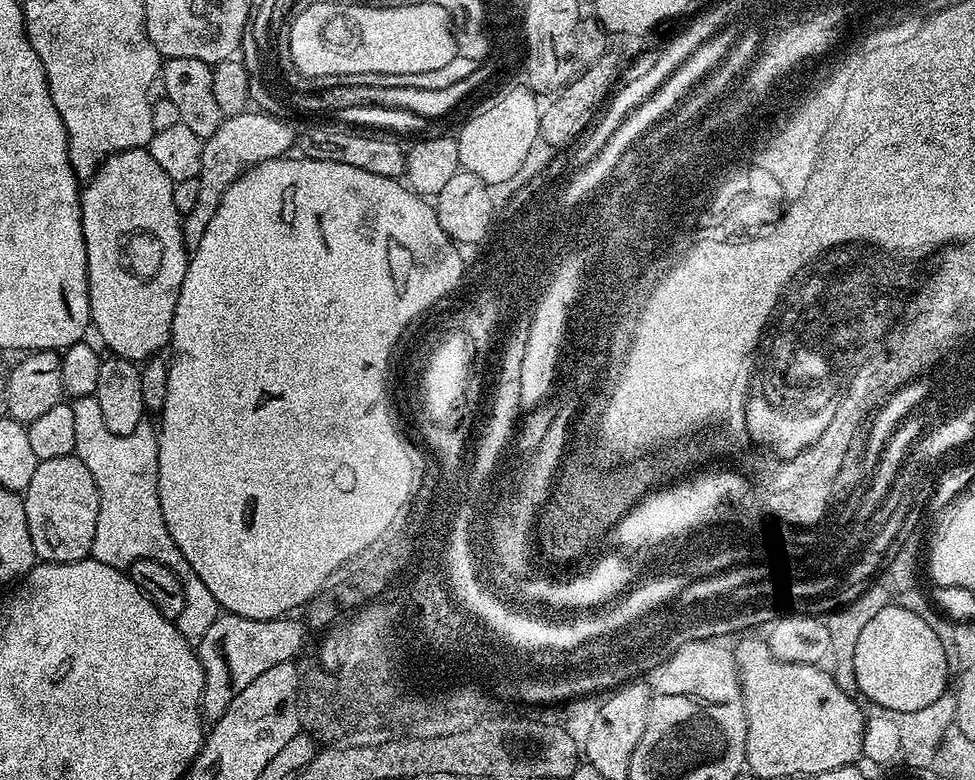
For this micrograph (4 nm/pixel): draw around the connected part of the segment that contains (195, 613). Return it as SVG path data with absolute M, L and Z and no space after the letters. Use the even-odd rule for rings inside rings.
M95 395L77 396L71 401L74 410L74 440L76 442L75 455L94 474L94 482L98 486L100 495L100 509L98 510L98 526L94 530L94 546L91 559L102 562L111 568L127 570L130 565L139 560L153 560L162 562L162 566L170 566L174 574L182 582L184 591L184 609L182 614L174 621L176 628L188 639L189 642L198 642L214 626L214 622L222 615L220 603L210 594L206 582L194 574L194 570L186 562L182 550L178 550L178 542L170 534L166 522L162 516L160 494L158 492L158 450L160 449L160 437L155 423L151 419L144 419L134 430L134 434L110 434L106 430L106 421L102 419L102 409L98 407Z

